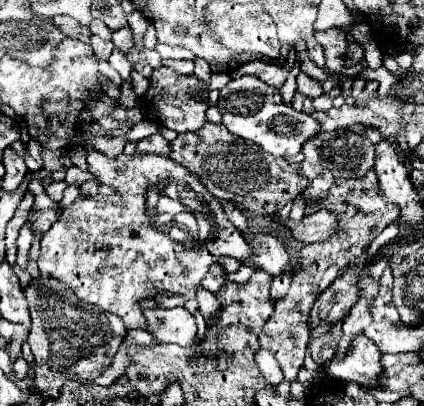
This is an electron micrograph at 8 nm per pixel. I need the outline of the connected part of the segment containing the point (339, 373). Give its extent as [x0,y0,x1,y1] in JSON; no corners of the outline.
[323,335,381,389]

